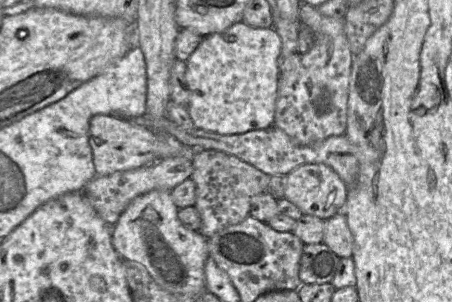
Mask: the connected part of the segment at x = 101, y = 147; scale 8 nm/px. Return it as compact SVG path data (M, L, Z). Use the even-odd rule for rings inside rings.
M102 114L94 115L90 119L89 145L96 175L101 176L153 165L177 156L193 160L199 151L204 150L201 147L185 145L168 133L158 133L128 119Z

